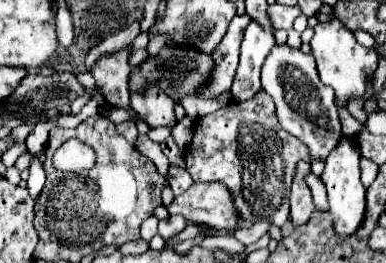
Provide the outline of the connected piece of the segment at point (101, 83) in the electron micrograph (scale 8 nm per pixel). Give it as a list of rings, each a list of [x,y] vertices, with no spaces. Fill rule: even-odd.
[[[121,49],[111,55],[103,55],[91,75],[95,77],[95,85],[103,93],[105,101],[111,107],[129,107],[129,49]],[[95,69],[111,69],[111,75],[107,71],[97,71]]]

